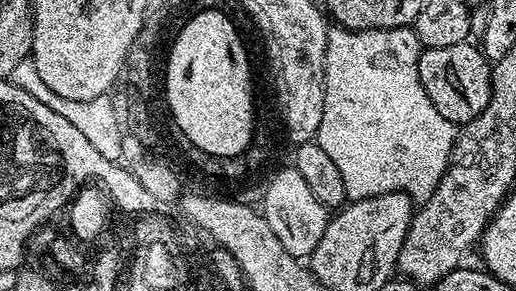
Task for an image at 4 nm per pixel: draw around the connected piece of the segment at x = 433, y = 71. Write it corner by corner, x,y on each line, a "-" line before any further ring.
466,41
449,47
422,48
419,79
427,95
435,103
438,111
456,125
464,125
477,118
490,102
492,64
480,48

